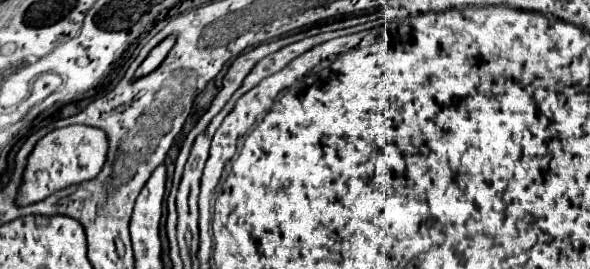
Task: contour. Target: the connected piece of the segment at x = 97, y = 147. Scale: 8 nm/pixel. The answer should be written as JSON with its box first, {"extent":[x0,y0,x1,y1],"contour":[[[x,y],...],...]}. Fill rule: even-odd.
{"extent":[16,125,108,207],"contour":[[[68,125],[54,129],[48,135],[44,135],[28,155],[16,205],[20,207],[32,205],[50,197],[60,189],[92,181],[102,171],[106,161],[108,161],[108,137],[104,135],[102,129],[90,125]]]}

